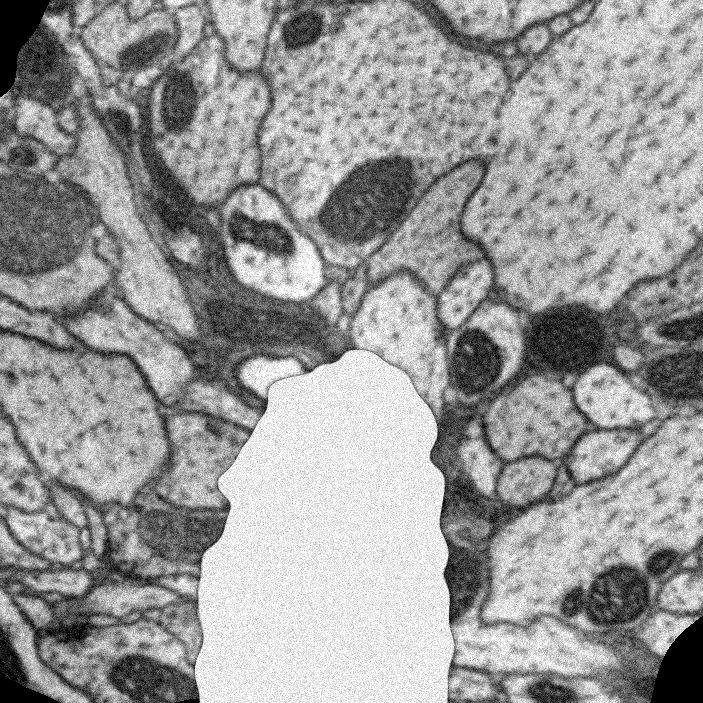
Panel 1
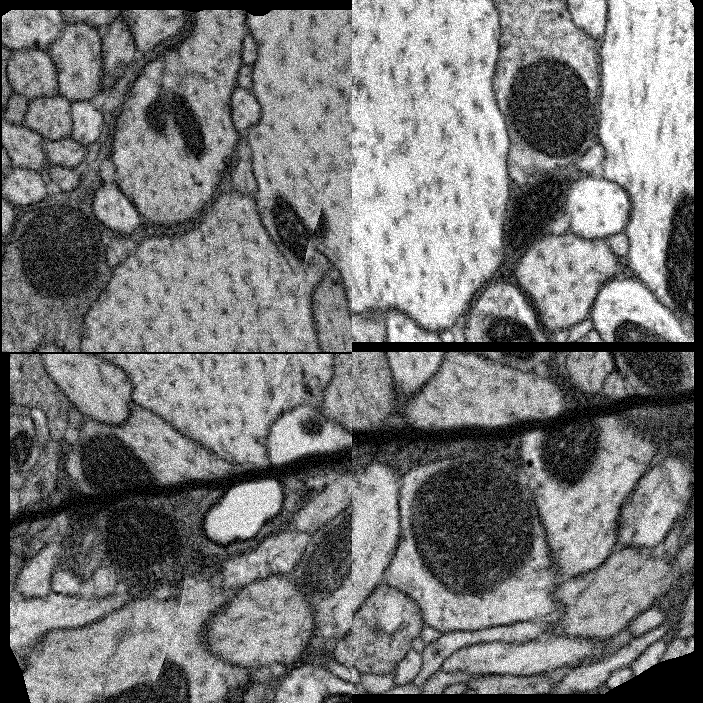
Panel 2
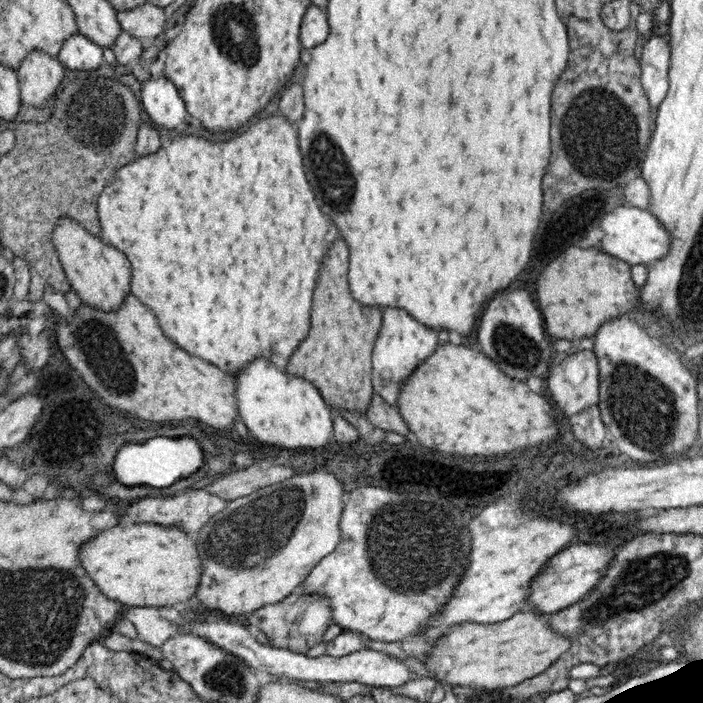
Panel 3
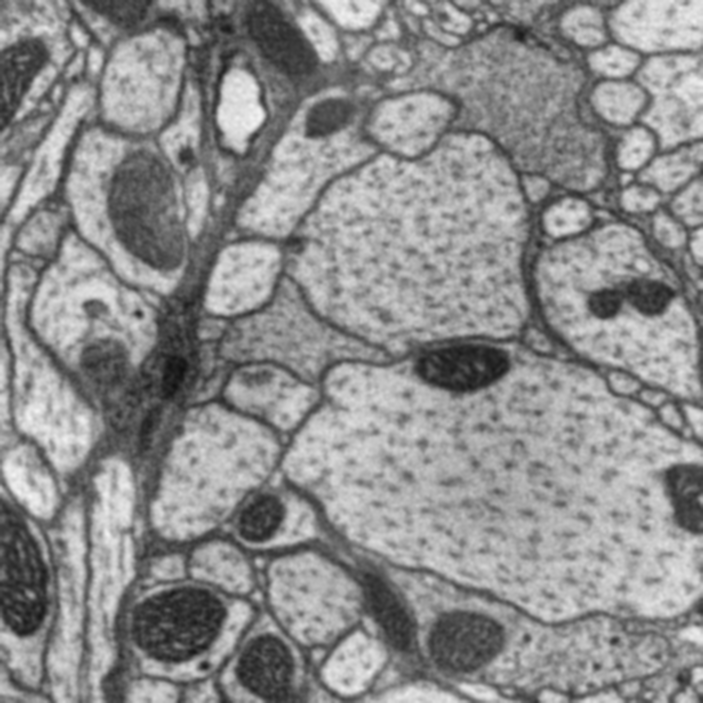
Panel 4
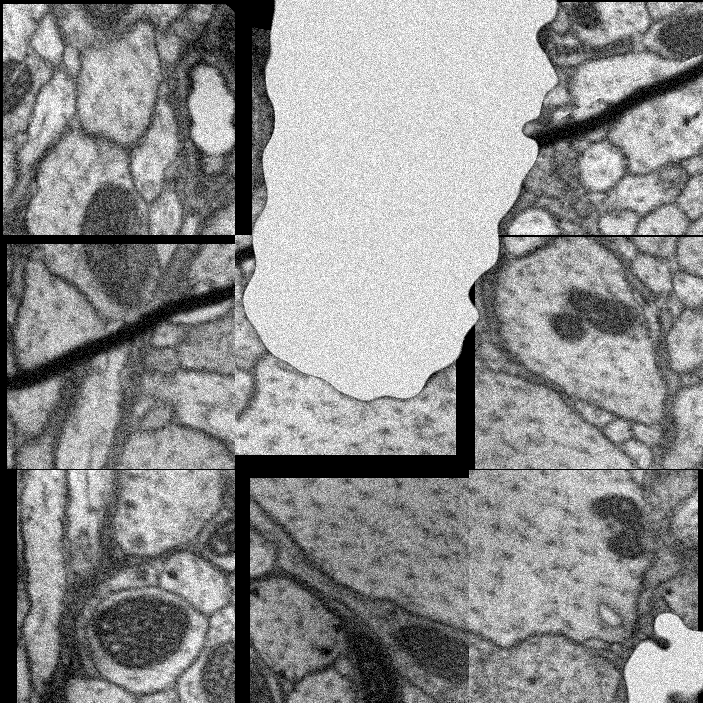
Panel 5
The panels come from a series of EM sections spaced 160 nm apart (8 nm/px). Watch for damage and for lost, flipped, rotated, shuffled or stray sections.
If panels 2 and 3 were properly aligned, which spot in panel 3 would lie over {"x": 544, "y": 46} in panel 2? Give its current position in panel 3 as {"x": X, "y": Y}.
{"x": 606, "y": 75}

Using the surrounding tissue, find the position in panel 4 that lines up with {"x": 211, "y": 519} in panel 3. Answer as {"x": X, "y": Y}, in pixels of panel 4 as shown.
{"x": 171, "y": 177}

